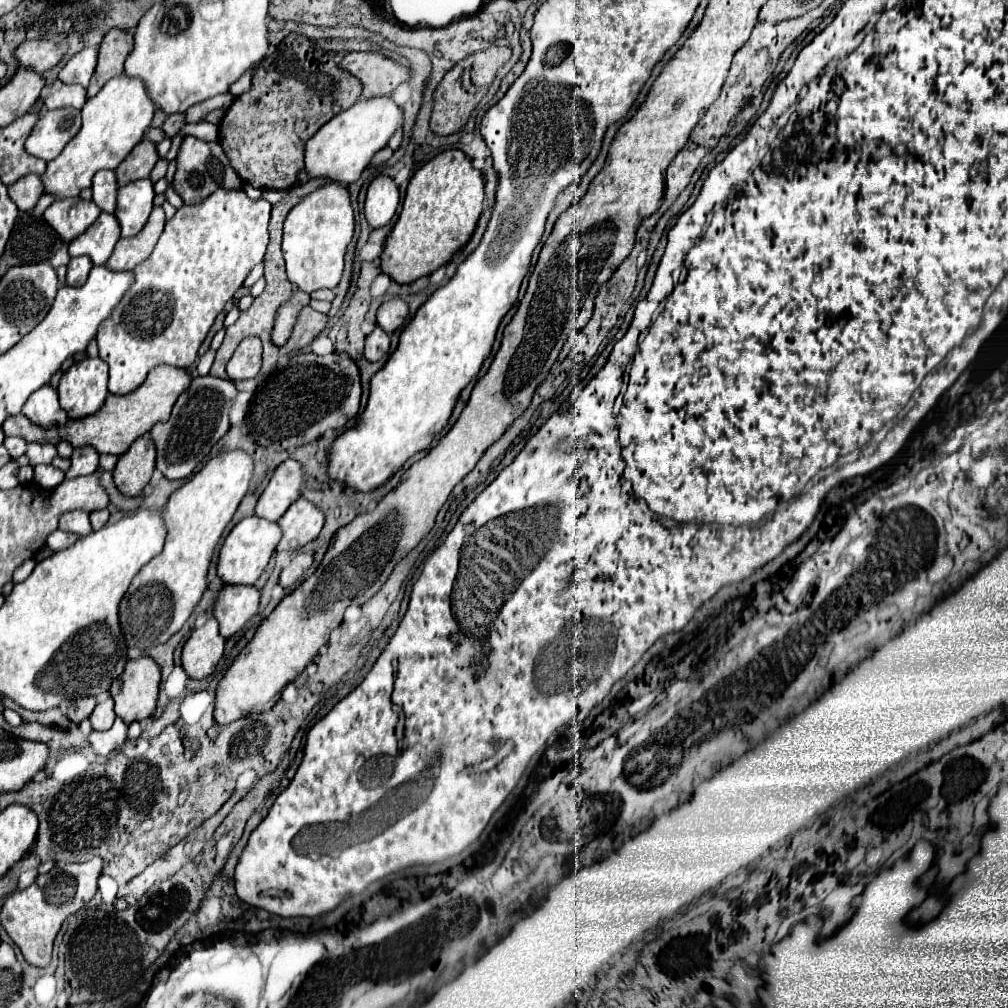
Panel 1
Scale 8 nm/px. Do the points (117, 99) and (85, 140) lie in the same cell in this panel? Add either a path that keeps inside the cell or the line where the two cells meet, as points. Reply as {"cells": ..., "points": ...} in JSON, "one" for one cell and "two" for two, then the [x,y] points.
{"cells":"one","points":[[97,122]]}

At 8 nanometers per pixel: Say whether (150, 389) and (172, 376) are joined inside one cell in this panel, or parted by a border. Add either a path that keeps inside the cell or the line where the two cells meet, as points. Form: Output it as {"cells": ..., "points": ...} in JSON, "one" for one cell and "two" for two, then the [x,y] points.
{"cells":"one","points":[[162,383]]}

